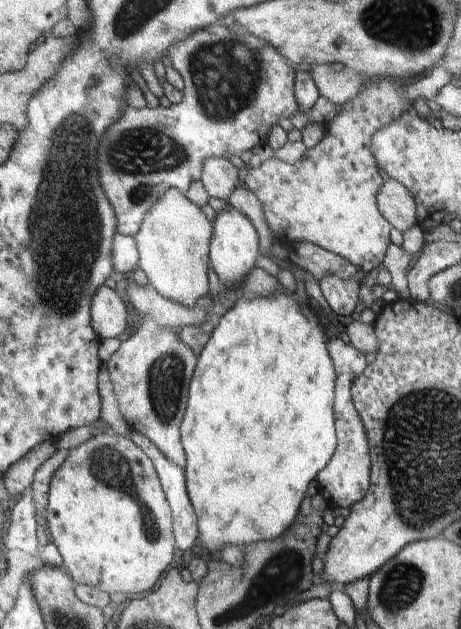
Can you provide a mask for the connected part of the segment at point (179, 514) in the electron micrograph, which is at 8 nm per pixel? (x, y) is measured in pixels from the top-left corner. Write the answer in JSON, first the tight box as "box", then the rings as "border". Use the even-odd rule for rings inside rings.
{"box":[130,429,199,551],"border":[[[131,429],[130,439],[144,450],[158,469],[159,478],[174,513],[174,533],[180,551],[192,549],[199,537],[199,519],[187,488],[185,470],[170,462],[148,437]]]}

